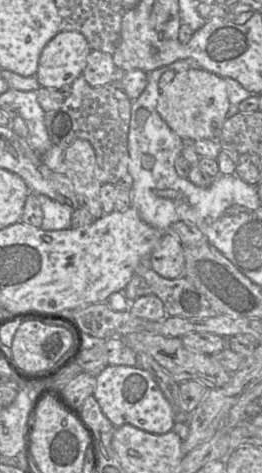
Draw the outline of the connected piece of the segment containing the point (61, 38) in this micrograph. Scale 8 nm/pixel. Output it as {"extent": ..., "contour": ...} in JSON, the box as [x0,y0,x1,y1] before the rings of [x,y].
{"extent":[35,31,91,88],"contour":[[[59,31],[43,48],[35,78],[44,88],[68,88],[82,76],[91,50],[82,33]]]}

